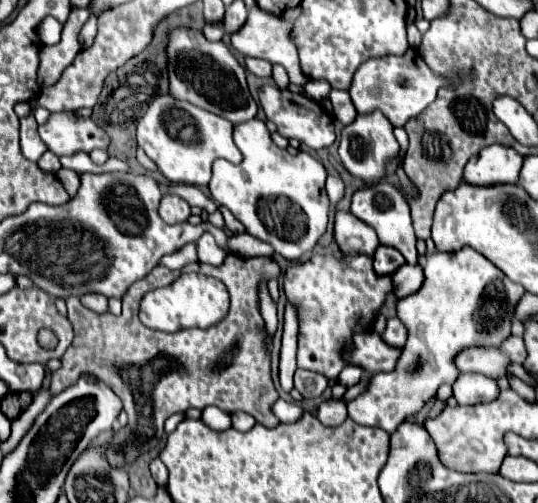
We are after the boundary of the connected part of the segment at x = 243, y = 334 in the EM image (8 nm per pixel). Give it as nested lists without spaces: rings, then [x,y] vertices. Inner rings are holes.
[[[229,253],[221,265],[191,263],[183,271],[171,271],[157,265],[147,277],[135,281],[122,298],[119,317],[111,313],[95,313],[81,305],[79,297],[67,297],[69,319],[75,327],[75,339],[61,357],[61,369],[53,371],[51,393],[61,393],[67,385],[79,379],[79,373],[91,373],[105,383],[121,385],[145,385],[143,397],[121,397],[129,415],[129,423],[123,431],[121,443],[111,443],[107,449],[107,461],[111,467],[129,467],[141,453],[151,451],[163,437],[163,423],[177,411],[191,407],[205,409],[217,405],[227,413],[245,411],[265,427],[277,427],[279,419],[271,407],[279,399],[279,393],[271,381],[271,355],[265,347],[265,321],[257,307],[257,285],[261,279],[279,275],[279,265],[271,257],[243,259]],[[195,271],[221,279],[231,295],[231,309],[227,317],[211,329],[183,329],[175,333],[163,333],[147,329],[139,323],[137,307],[146,293],[173,283],[181,273]],[[121,369],[129,369],[127,381],[121,381]]]

